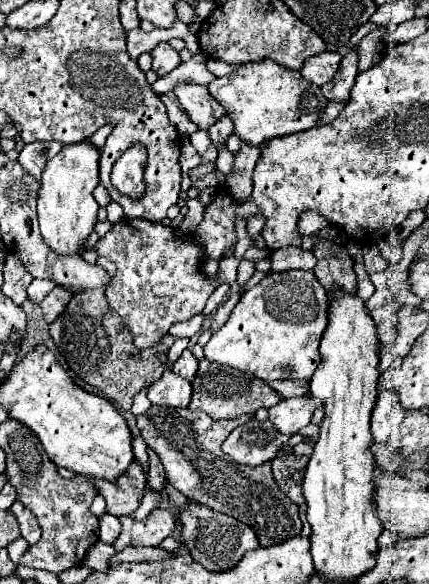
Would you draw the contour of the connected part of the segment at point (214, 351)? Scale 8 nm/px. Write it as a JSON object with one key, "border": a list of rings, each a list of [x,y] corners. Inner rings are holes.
{"border":[[[271,272],[241,294],[229,322],[207,342],[205,358],[253,374],[265,382],[277,378],[309,380],[319,366],[319,342],[327,326],[327,308],[327,290],[317,282],[313,272]]]}

